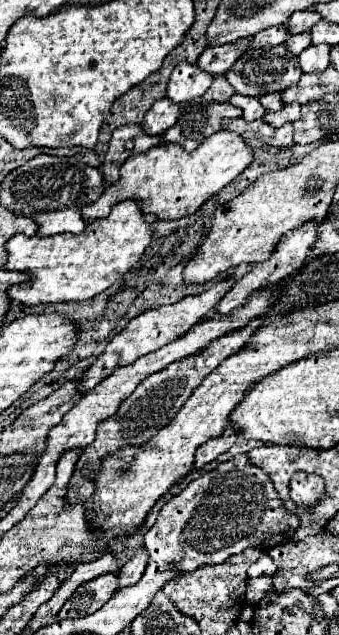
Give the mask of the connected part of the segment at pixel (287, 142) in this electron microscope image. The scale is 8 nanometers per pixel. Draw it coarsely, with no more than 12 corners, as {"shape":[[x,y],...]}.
{"shape":[[284,124],[268,140],[270,146],[292,146],[292,124]]}

